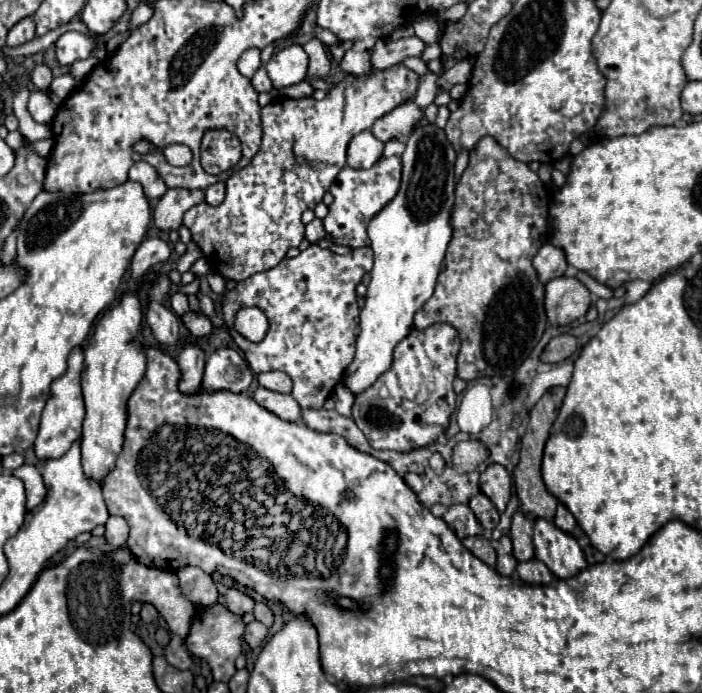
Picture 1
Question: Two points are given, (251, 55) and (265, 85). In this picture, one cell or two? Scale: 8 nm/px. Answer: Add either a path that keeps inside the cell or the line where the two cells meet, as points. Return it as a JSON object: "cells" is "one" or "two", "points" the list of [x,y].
{"cells":"two","points":[[250,79],[256,74],[256,71],[258,71],[258,69],[262,66],[263,62]]}

